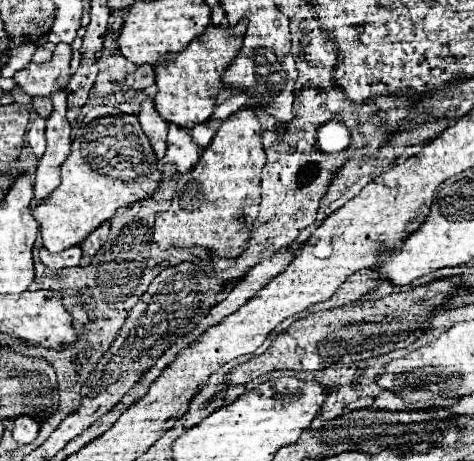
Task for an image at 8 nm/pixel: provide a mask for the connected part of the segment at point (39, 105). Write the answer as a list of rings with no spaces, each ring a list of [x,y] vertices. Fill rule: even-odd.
[[[34,98],[34,108],[42,118],[48,118],[52,114],[52,100],[50,98]]]

